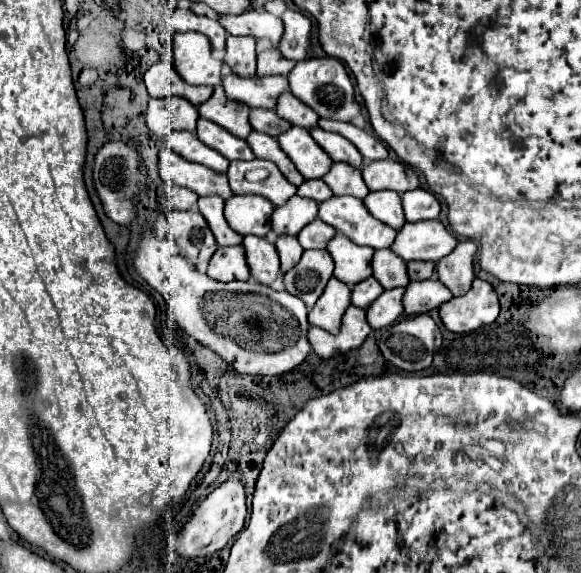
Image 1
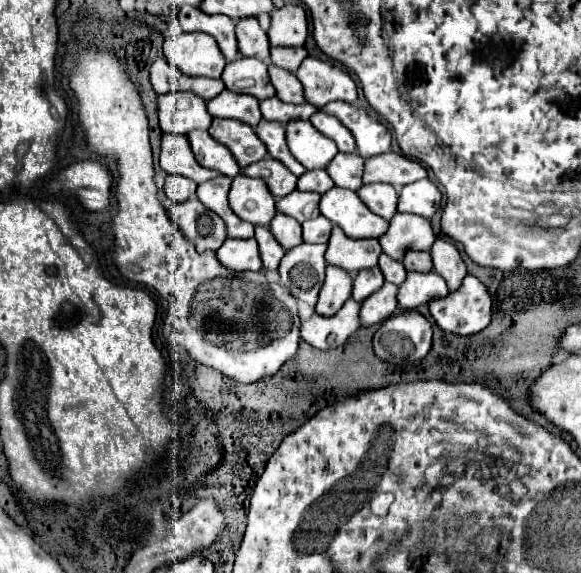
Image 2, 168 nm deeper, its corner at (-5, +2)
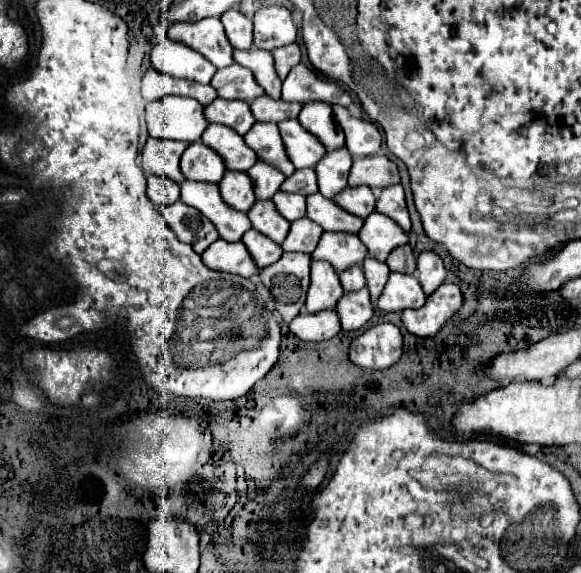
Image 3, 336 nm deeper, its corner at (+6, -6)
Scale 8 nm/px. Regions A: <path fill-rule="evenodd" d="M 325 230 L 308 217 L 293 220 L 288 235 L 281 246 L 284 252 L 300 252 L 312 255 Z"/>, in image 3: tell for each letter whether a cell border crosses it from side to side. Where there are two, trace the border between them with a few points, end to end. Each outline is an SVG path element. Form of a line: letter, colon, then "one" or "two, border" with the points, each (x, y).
A: one

